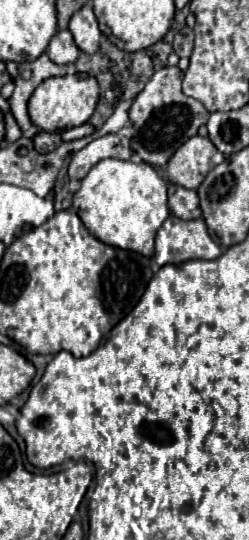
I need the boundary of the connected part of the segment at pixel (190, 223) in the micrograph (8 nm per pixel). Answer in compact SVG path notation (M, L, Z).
M170 216L156 234L154 262L158 266L182 264L186 260L216 260L220 246L210 238L204 218L182 220Z

